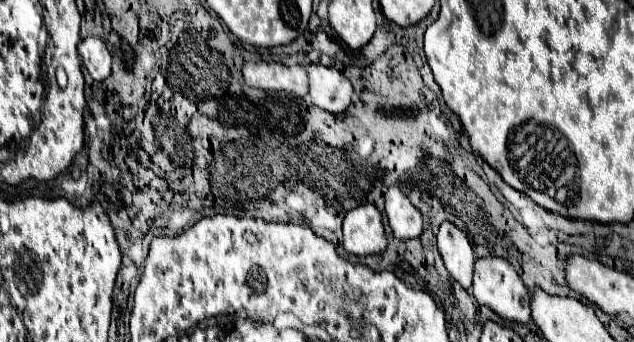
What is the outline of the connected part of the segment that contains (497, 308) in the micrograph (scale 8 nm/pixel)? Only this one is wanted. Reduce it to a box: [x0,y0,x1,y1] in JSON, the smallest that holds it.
[471,259,531,323]

